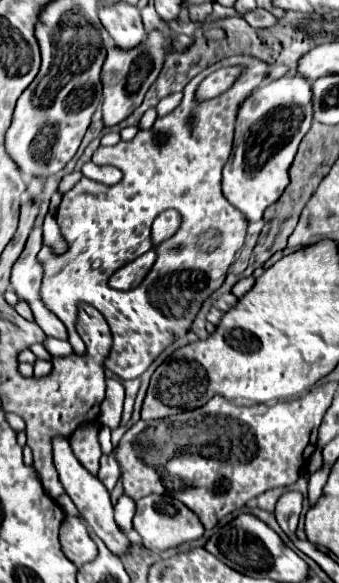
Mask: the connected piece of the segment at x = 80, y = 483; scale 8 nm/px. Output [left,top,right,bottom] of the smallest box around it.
[54,438,130,556]

